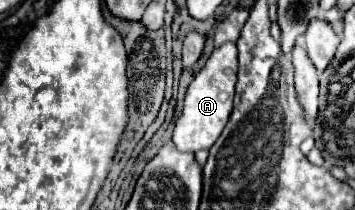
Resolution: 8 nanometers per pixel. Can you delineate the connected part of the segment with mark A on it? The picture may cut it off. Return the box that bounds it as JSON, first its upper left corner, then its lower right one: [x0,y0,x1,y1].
[172,42,238,152]

